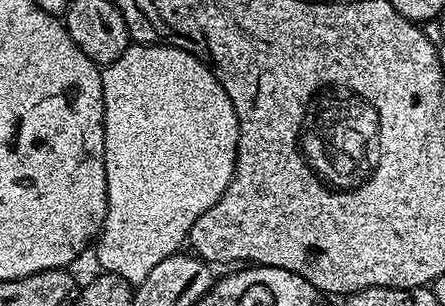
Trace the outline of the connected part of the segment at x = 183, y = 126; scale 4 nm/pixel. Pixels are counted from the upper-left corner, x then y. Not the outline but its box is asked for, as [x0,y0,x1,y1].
[95,43,239,285]

